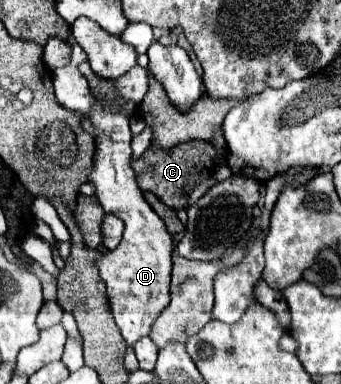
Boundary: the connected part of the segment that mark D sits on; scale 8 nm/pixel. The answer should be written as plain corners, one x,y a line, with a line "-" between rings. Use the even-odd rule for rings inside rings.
94,99
88,119
96,129
94,165
88,179
96,189
94,195
102,209
106,213
118,215
126,225
120,245
114,251
102,253
102,257
96,259
96,267
100,271
102,281
106,283
110,309
120,327
120,333
128,345
134,345
140,337
150,333
152,323
170,303
168,287
174,247
164,221
148,205
142,189
136,183
136,175
130,165
130,115
126,115
126,111
120,107
106,107
102,105
102,101

